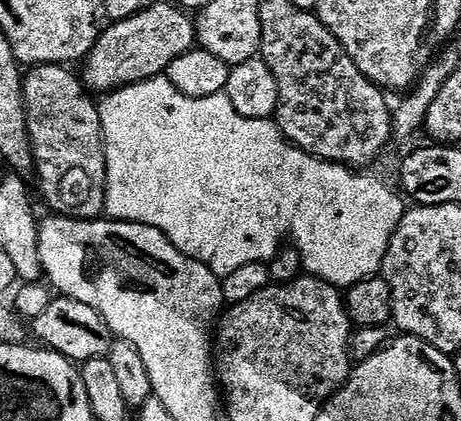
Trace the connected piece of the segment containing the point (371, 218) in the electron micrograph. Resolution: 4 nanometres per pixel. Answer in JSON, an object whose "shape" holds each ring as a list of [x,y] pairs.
{"shape":[[[165,75],[155,76],[153,80],[142,80],[139,84],[127,84],[124,88],[115,88],[101,97],[98,113],[102,123],[102,143],[106,149],[106,204],[104,212],[109,219],[127,220],[133,224],[147,224],[158,228],[180,251],[190,259],[208,266],[214,275],[223,278],[240,266],[249,263],[266,264],[279,254],[282,240],[290,236],[294,243],[293,251],[301,260],[301,267],[308,270],[309,275],[316,276],[326,284],[333,284],[339,289],[350,288],[356,282],[368,280],[379,275],[382,267],[382,255],[386,252],[388,242],[402,220],[403,197],[393,192],[378,176],[369,176],[369,171],[355,170],[344,164],[332,164],[329,160],[320,160],[310,156],[304,150],[290,143],[273,119],[257,120],[244,118],[244,114],[236,114],[236,106],[226,97],[225,92],[212,94],[212,98],[188,98],[172,86]]]}

